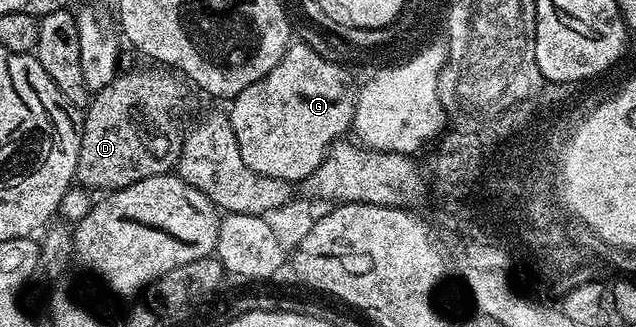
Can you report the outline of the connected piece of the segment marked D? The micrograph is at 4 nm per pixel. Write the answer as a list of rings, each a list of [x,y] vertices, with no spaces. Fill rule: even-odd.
[[[168,67],[149,68],[153,69],[133,69],[130,73],[118,72],[116,79],[107,83],[107,87],[92,94],[80,122],[81,146],[76,180],[84,188],[90,191],[122,189],[131,183],[139,183],[139,179],[144,177],[170,172],[181,158],[183,132],[181,133],[181,121],[177,116],[185,105],[185,96],[188,95],[190,86],[186,78]]]

